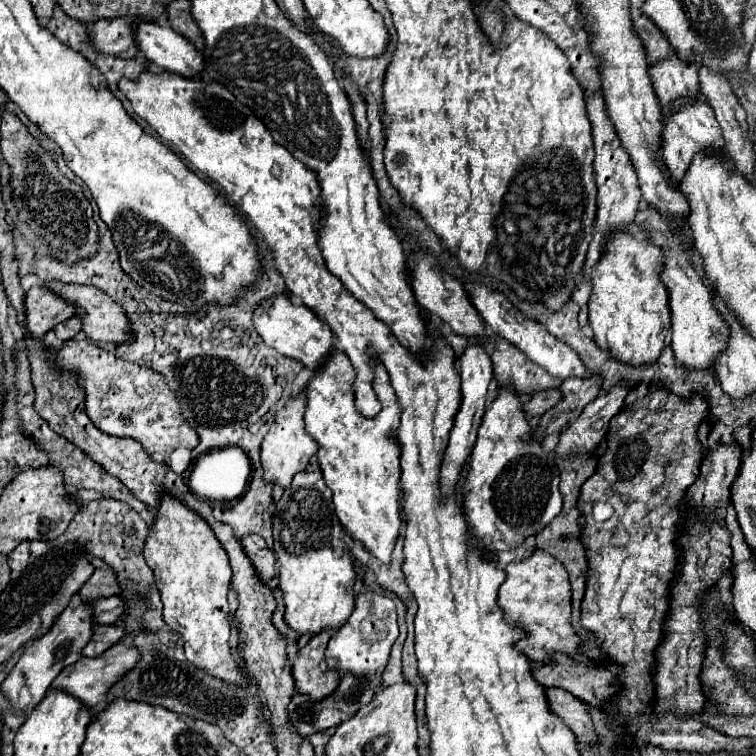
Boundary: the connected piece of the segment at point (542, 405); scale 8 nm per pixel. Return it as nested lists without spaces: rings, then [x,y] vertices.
[[[548,389],[548,391],[534,393],[534,395],[524,403],[526,419],[528,419],[528,421],[538,419],[546,409],[554,407],[558,401],[560,401],[560,391],[558,391],[558,389]]]

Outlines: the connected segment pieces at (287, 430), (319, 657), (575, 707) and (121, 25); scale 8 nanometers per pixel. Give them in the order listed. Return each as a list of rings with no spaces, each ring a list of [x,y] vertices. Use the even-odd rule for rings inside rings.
[[[304,393],[300,397],[288,401],[288,405],[276,415],[276,421],[274,421],[272,429],[268,431],[268,435],[262,441],[260,461],[262,461],[262,469],[264,469],[264,481],[280,483],[284,489],[290,487],[292,477],[296,473],[306,471],[306,467],[310,463],[310,457],[318,451],[316,441],[310,435],[306,435],[306,431],[304,431],[304,419],[302,419],[304,409],[306,409],[304,405],[306,405]]]
[[[322,631],[322,635],[316,635],[308,641],[308,645],[298,651],[292,675],[296,681],[296,693],[308,695],[312,701],[322,701],[332,691],[336,691],[340,683],[338,671],[328,671],[324,661],[324,651],[330,641],[332,633]]]
[[[546,687],[546,701],[554,715],[558,715],[578,737],[580,743],[596,743],[596,735],[592,731],[592,721],[586,711],[586,705],[560,687]]]
[[[140,17],[98,19],[90,29],[90,45],[102,55],[116,55],[130,59],[136,55],[136,43],[132,37],[132,25]]]

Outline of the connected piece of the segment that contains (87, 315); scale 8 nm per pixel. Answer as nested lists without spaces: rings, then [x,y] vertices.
[[[48,281],[44,283],[44,287],[48,287],[54,295],[74,305],[76,317],[82,319],[82,329],[86,337],[94,341],[102,341],[102,343],[122,343],[124,339],[128,339],[130,327],[128,327],[128,319],[124,319],[124,309],[116,301],[112,301],[108,295],[104,295],[104,291],[92,285],[70,285],[62,281]]]

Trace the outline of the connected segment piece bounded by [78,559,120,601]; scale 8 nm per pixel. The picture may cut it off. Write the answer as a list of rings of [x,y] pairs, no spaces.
[[[92,559],[92,565],[94,565],[94,573],[92,577],[82,585],[82,589],[78,591],[80,599],[82,601],[88,601],[88,599],[98,599],[98,597],[110,597],[110,595],[118,595],[120,587],[116,583],[116,577],[114,577],[114,571],[102,563],[100,559]]]

